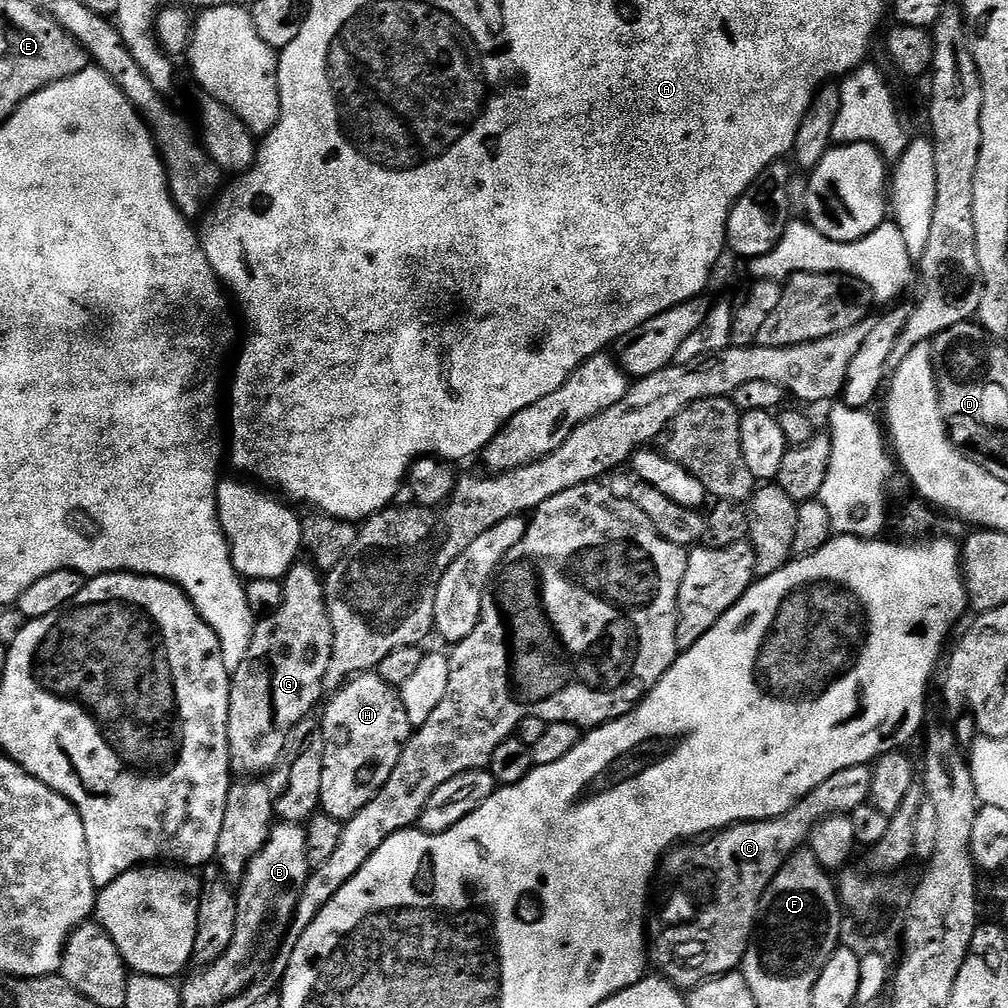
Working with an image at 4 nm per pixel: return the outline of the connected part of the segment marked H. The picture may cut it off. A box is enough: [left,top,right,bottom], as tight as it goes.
[320,671,414,822]

